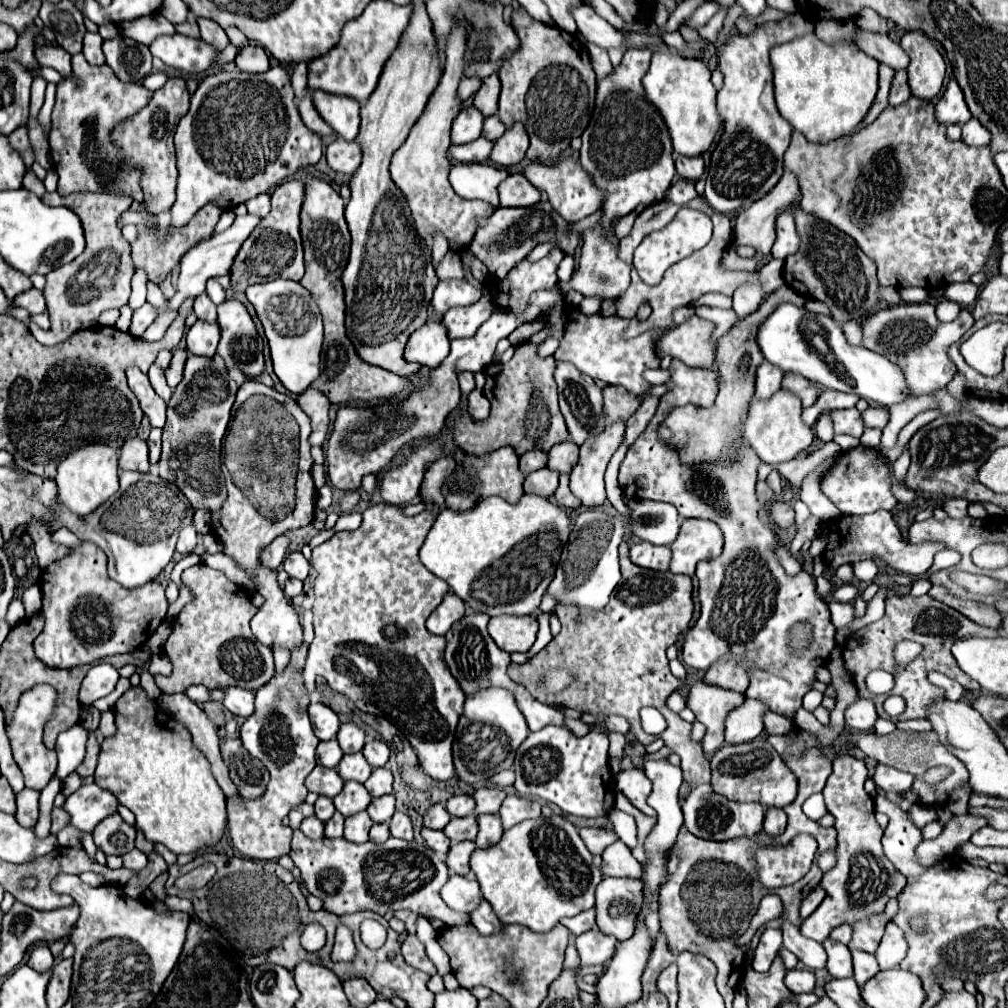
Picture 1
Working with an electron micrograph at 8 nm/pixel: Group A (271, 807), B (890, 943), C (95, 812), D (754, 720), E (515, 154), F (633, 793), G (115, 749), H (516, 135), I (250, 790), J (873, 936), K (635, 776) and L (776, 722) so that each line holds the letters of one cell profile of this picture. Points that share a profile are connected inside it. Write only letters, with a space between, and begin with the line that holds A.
A
B
C
D
E H
F K
G
I
J
L

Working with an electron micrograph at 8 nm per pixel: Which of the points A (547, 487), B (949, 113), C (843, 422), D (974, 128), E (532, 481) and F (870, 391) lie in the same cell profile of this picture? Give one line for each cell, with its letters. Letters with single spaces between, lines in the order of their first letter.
A E
B
C
D
F

